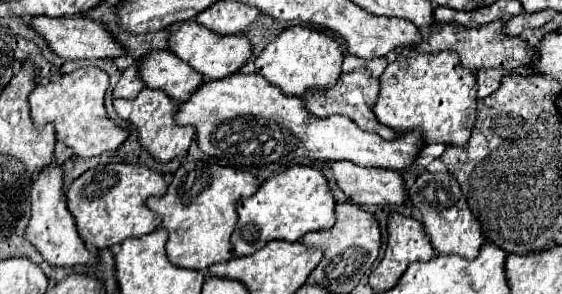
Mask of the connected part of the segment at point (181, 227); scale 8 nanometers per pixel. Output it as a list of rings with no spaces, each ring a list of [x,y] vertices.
[[[202,162],[182,164],[168,184],[168,190],[162,198],[148,198],[146,206],[162,218],[162,228],[168,230],[166,254],[172,264],[178,268],[206,270],[212,264],[226,262],[232,258],[230,234],[236,222],[236,204],[244,196],[252,196],[258,190],[258,182],[252,174],[218,166],[214,172],[208,172],[208,166]]]

